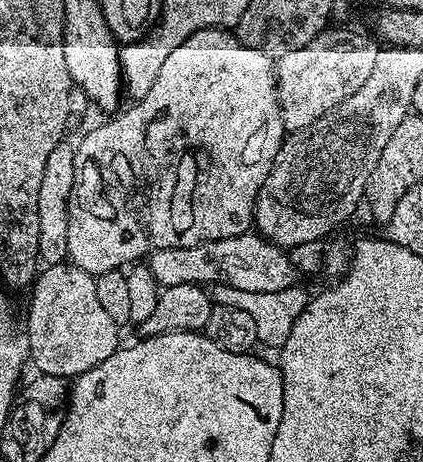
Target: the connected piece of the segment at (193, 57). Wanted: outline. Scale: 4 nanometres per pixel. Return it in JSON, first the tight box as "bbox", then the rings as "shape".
{"bbox":[68,30,287,277],"shape":[[[228,30],[200,31],[187,37],[187,41],[179,45],[179,49],[174,49],[167,56],[167,61],[163,61],[163,69],[159,69],[159,77],[155,77],[155,85],[147,89],[142,99],[136,100],[129,106],[133,107],[126,106],[120,113],[106,118],[109,119],[106,123],[91,128],[82,137],[81,144],[79,142],[76,144],[74,188],[71,189],[69,201],[68,262],[83,269],[88,275],[96,277],[108,271],[128,268],[159,249],[183,249],[207,241],[250,234],[255,223],[257,194],[263,181],[267,181],[269,170],[273,168],[275,153],[279,153],[281,143],[287,134],[281,116],[281,98],[277,95],[277,68],[274,56],[243,45],[238,41],[236,34]]]}

